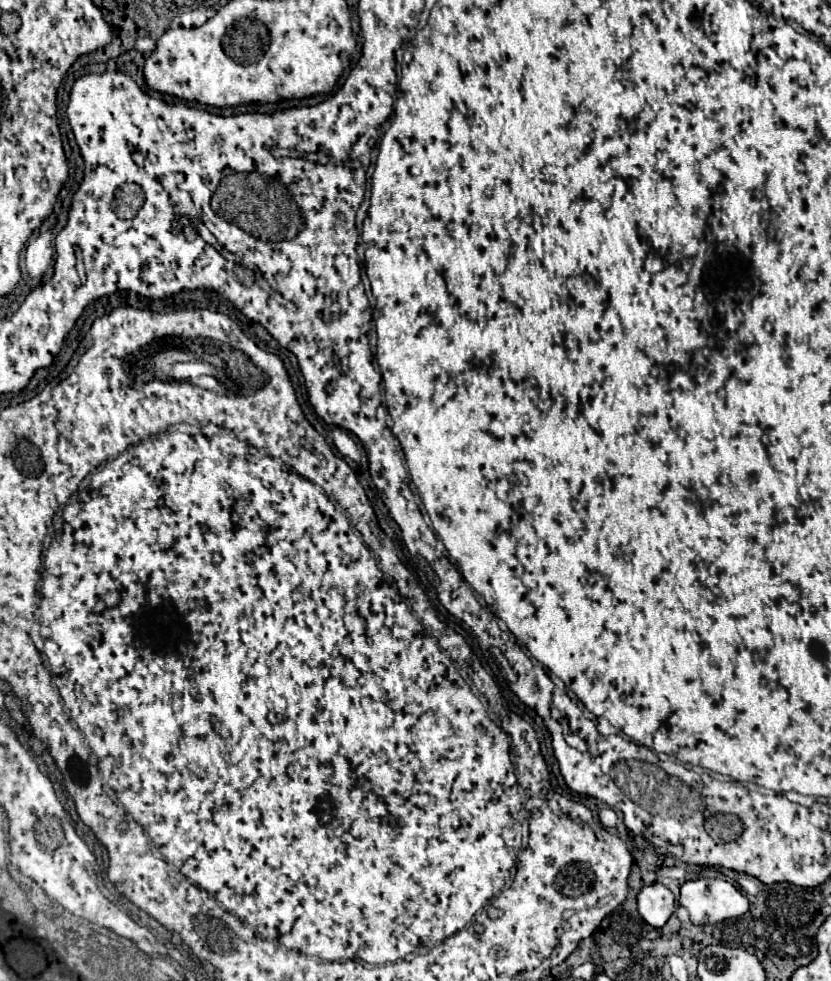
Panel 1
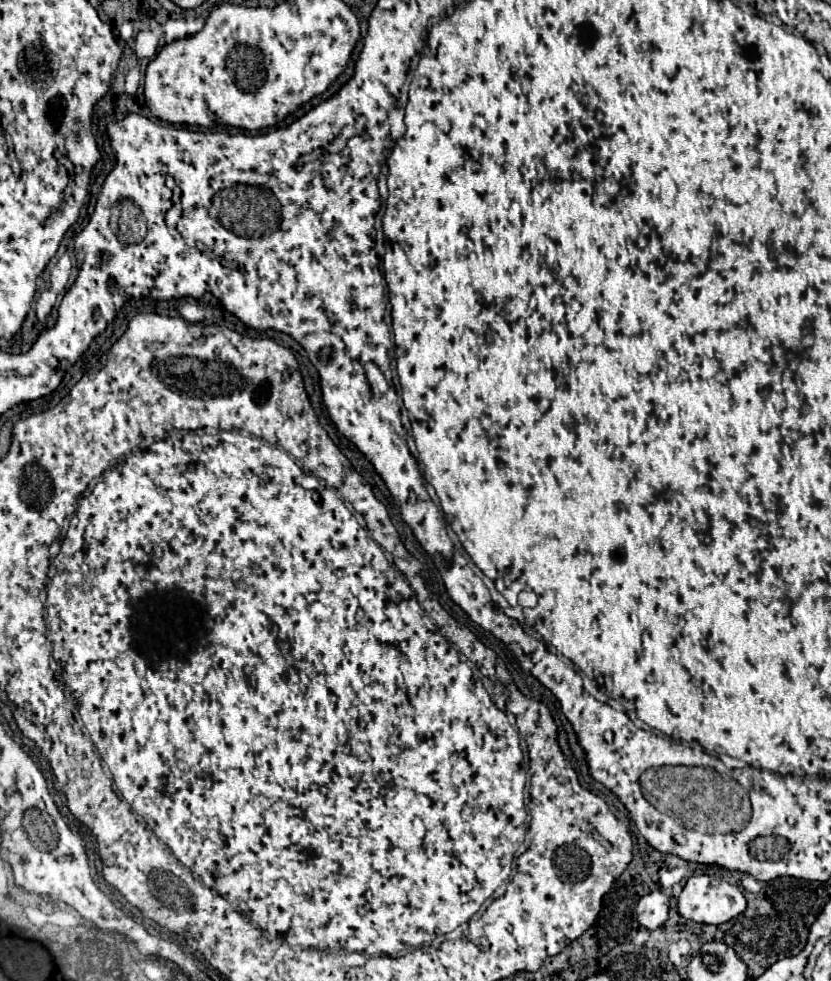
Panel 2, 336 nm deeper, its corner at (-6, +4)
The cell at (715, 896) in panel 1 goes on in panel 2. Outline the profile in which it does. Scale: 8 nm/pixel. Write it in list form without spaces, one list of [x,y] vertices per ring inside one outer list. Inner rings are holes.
[[[693,876],[683,886],[677,910],[687,920],[717,926],[745,910],[745,896],[739,886],[715,876]]]

